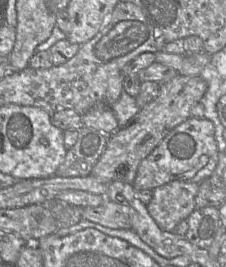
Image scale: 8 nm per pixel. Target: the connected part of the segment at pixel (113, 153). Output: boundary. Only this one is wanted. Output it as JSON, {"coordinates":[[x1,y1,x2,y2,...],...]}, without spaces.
{"coordinates":[[177,74,161,83,158,96,140,109,123,128,108,136,106,148,92,169,91,175,106,185,114,181,132,185,140,162,172,129,190,117,190,110,195,104,200,103,206,89,207,84,200,75]]}

